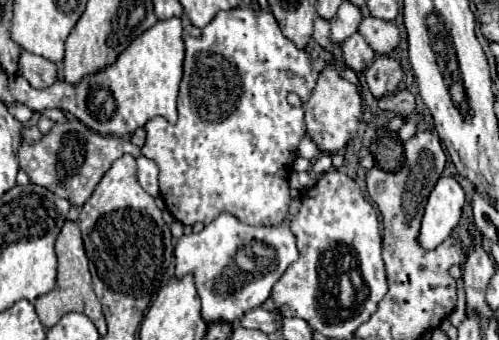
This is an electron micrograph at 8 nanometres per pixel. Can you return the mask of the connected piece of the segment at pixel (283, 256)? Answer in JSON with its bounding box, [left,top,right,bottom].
[175,196,301,323]

